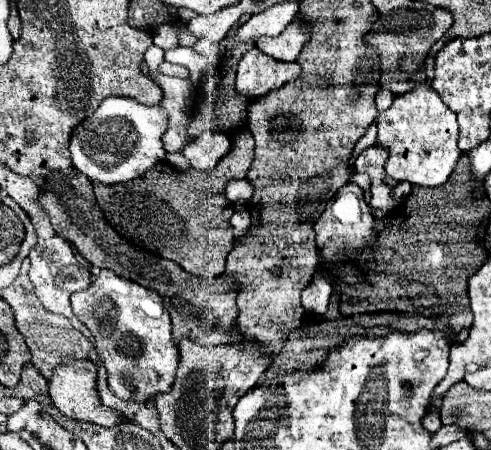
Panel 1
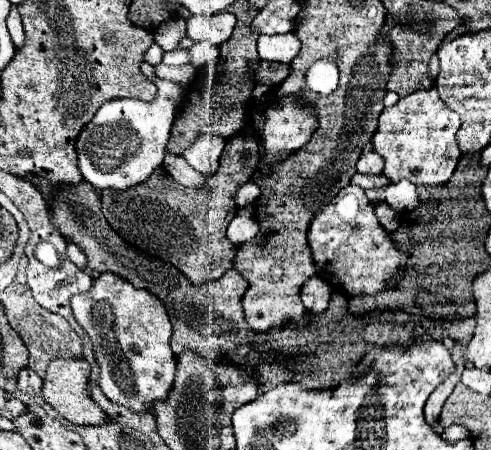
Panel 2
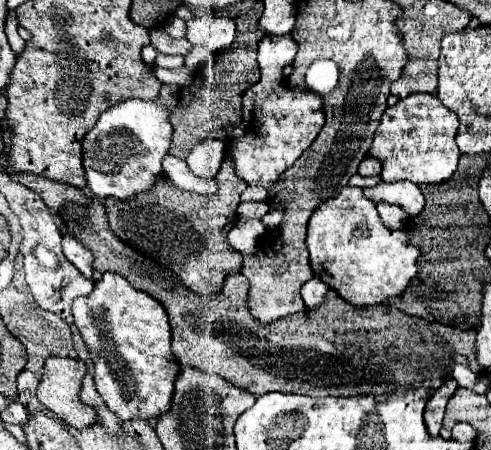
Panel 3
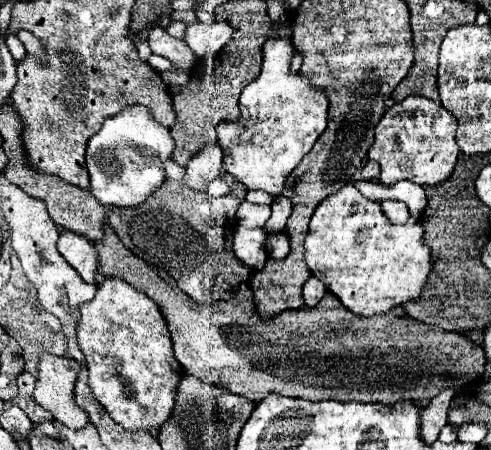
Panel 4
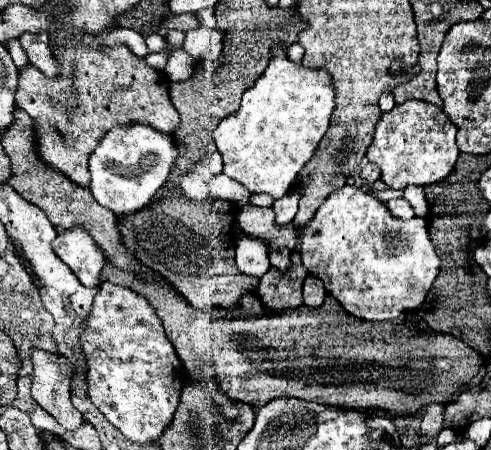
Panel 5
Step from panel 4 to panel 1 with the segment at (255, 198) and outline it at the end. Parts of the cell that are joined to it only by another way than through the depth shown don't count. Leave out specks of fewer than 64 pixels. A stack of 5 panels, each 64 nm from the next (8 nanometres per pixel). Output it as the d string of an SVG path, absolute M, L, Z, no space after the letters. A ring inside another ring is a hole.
M230 180L224 188L224 194L234 204L244 204L252 196L252 186L246 180Z

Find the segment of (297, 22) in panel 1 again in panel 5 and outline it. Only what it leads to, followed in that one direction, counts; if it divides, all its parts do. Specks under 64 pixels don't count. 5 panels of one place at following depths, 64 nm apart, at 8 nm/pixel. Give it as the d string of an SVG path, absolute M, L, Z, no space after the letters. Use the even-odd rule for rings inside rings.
M284 44L272 46L272 58L264 70L264 74L244 92L240 110L228 118L224 118L216 128L216 146L224 158L224 174L232 180L238 180L250 192L266 192L272 198L282 198L300 168L310 160L316 150L318 140L324 136L330 124L330 114L334 108L334 90L330 84L330 76L326 72L312 72L294 64L286 56Z

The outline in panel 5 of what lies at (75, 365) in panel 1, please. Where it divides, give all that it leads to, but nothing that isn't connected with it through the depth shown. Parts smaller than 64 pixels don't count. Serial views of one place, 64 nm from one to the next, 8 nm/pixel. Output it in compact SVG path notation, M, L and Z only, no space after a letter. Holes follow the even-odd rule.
M32 350L32 364L34 364L34 374L32 374L32 398L42 406L46 412L50 412L66 430L76 430L84 424L84 418L80 412L72 406L70 400L70 382L74 374L74 364L70 364L68 358L62 354L50 354L44 350Z

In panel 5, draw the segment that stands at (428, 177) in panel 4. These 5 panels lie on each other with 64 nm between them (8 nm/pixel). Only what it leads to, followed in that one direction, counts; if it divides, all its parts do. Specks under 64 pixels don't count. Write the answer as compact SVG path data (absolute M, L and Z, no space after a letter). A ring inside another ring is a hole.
M408 100L382 114L366 156L380 166L382 182L394 190L402 190L408 184L434 184L444 180L456 164L460 152L456 146L456 130L456 124L444 116L440 106L424 100Z

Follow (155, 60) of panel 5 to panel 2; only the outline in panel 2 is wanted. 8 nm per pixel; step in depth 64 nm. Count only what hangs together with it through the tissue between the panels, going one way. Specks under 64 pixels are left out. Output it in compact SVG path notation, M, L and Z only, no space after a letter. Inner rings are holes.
M170 50L170 52L164 52L164 58L162 58L164 64L172 64L172 66L180 66L180 64L190 64L190 52L188 50Z

